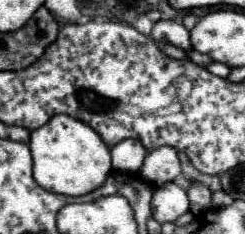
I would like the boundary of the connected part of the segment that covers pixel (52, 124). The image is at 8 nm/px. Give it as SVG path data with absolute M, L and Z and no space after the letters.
M55 114L45 126L33 130L29 148L33 154L33 178L49 192L83 196L99 188L111 172L111 154L99 134L67 114Z

